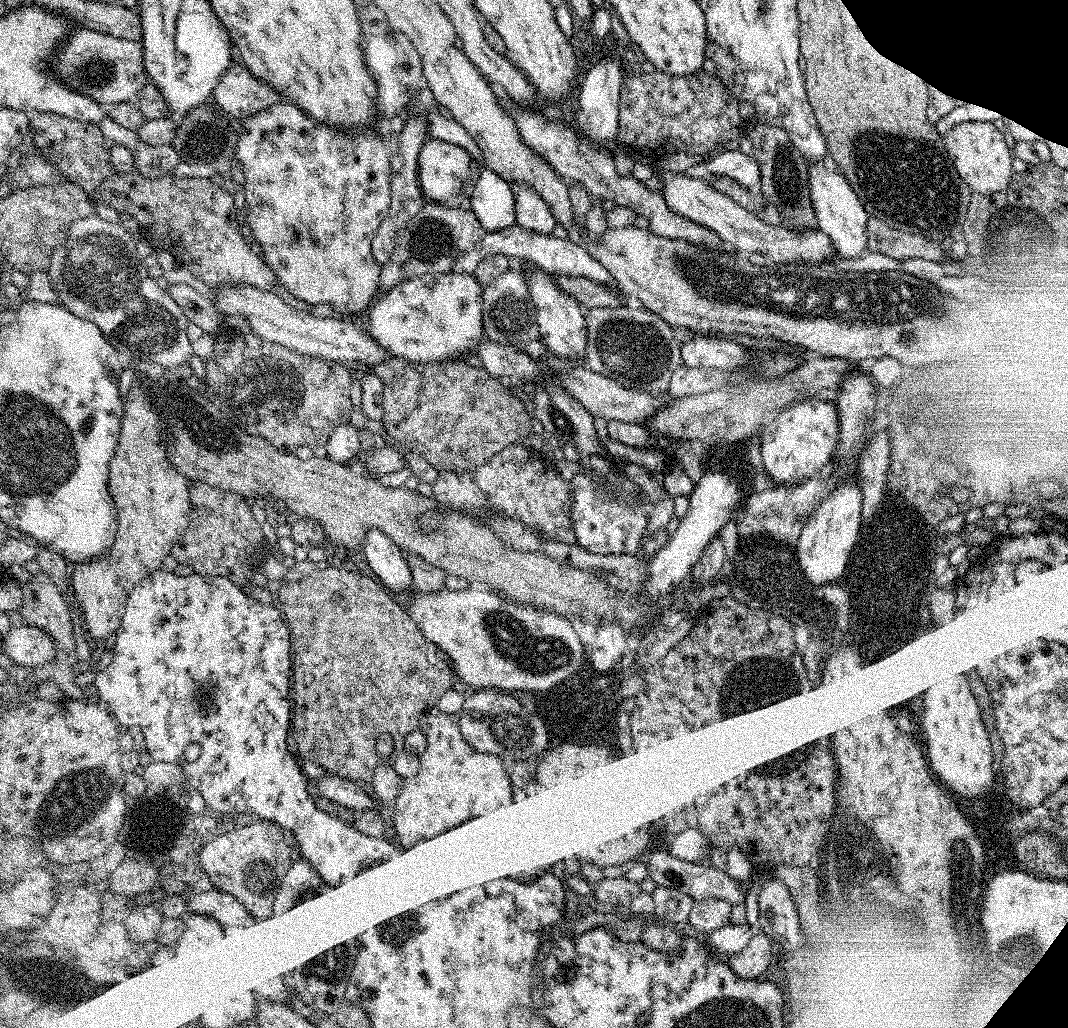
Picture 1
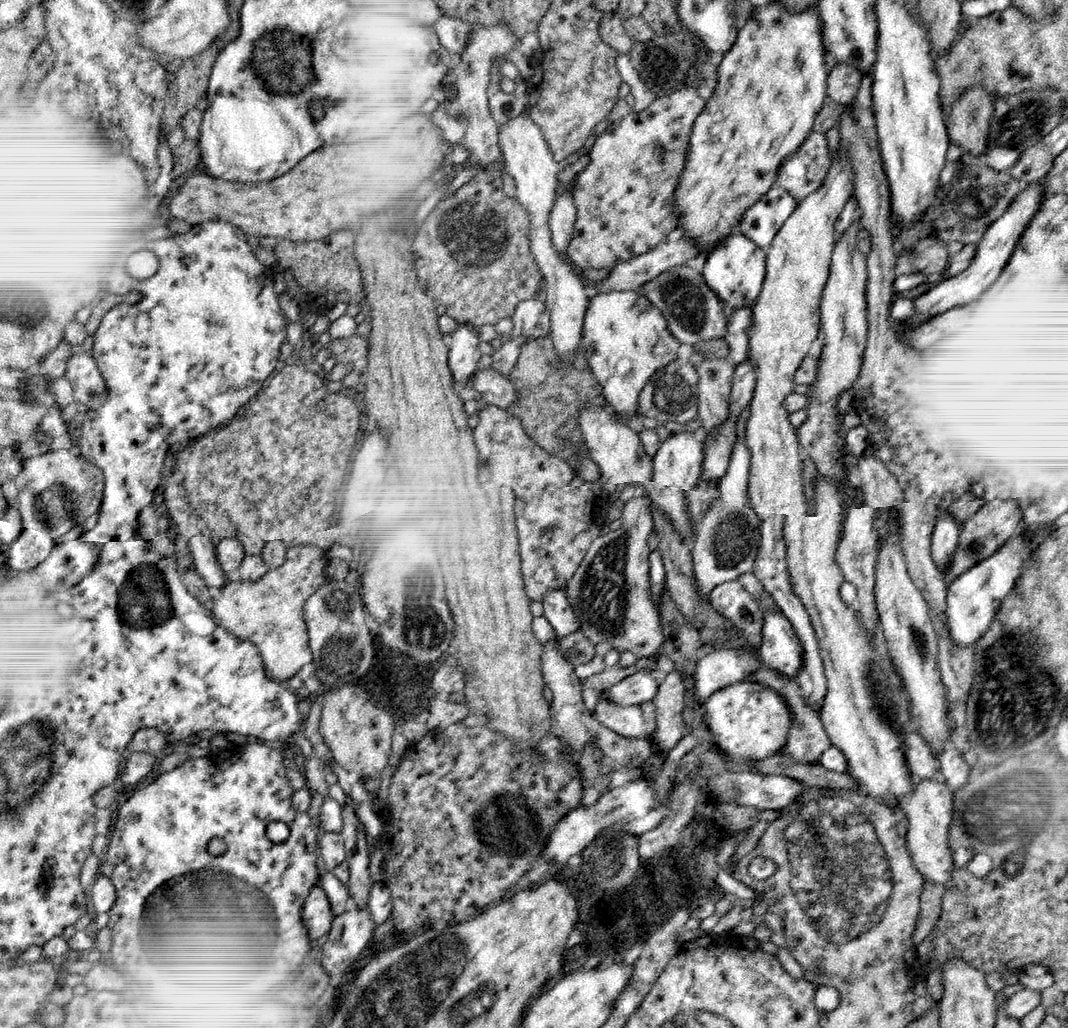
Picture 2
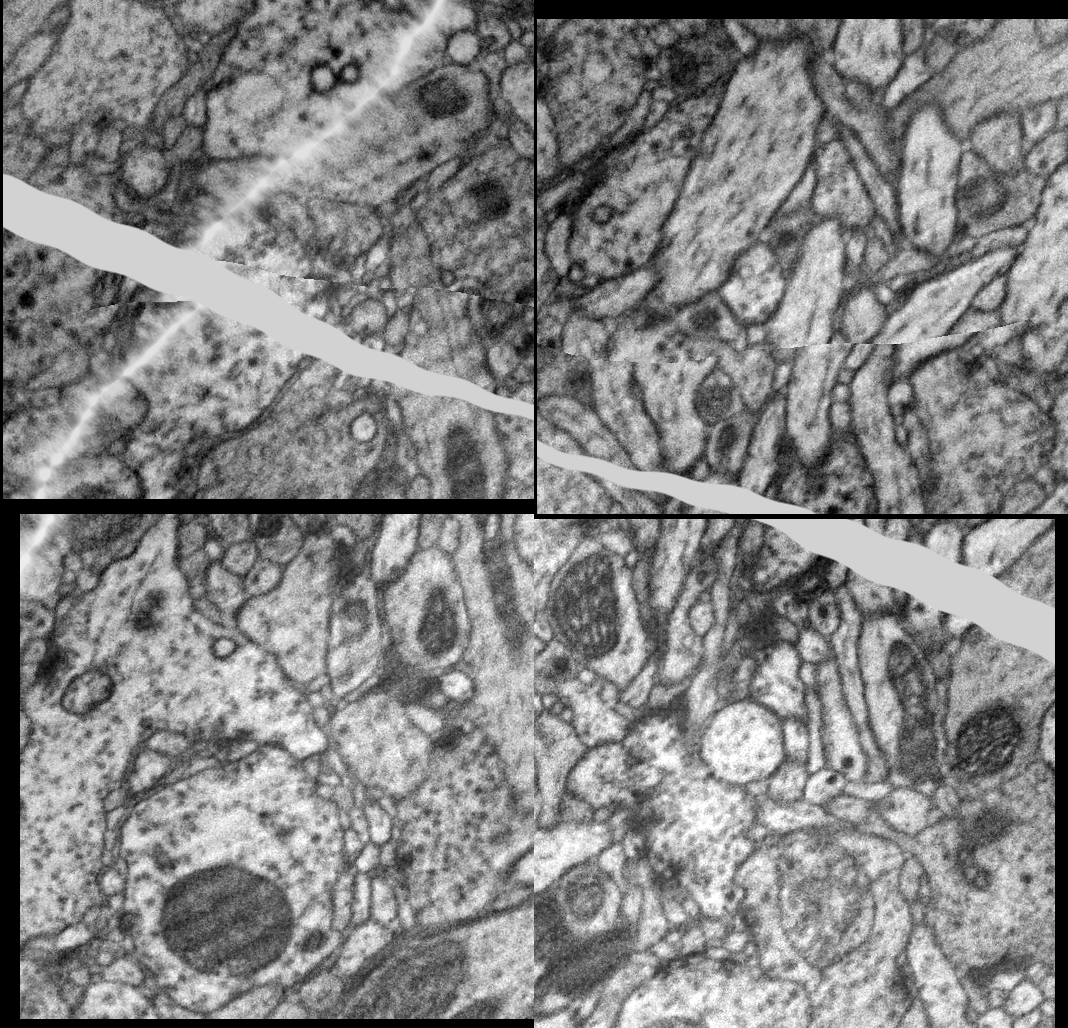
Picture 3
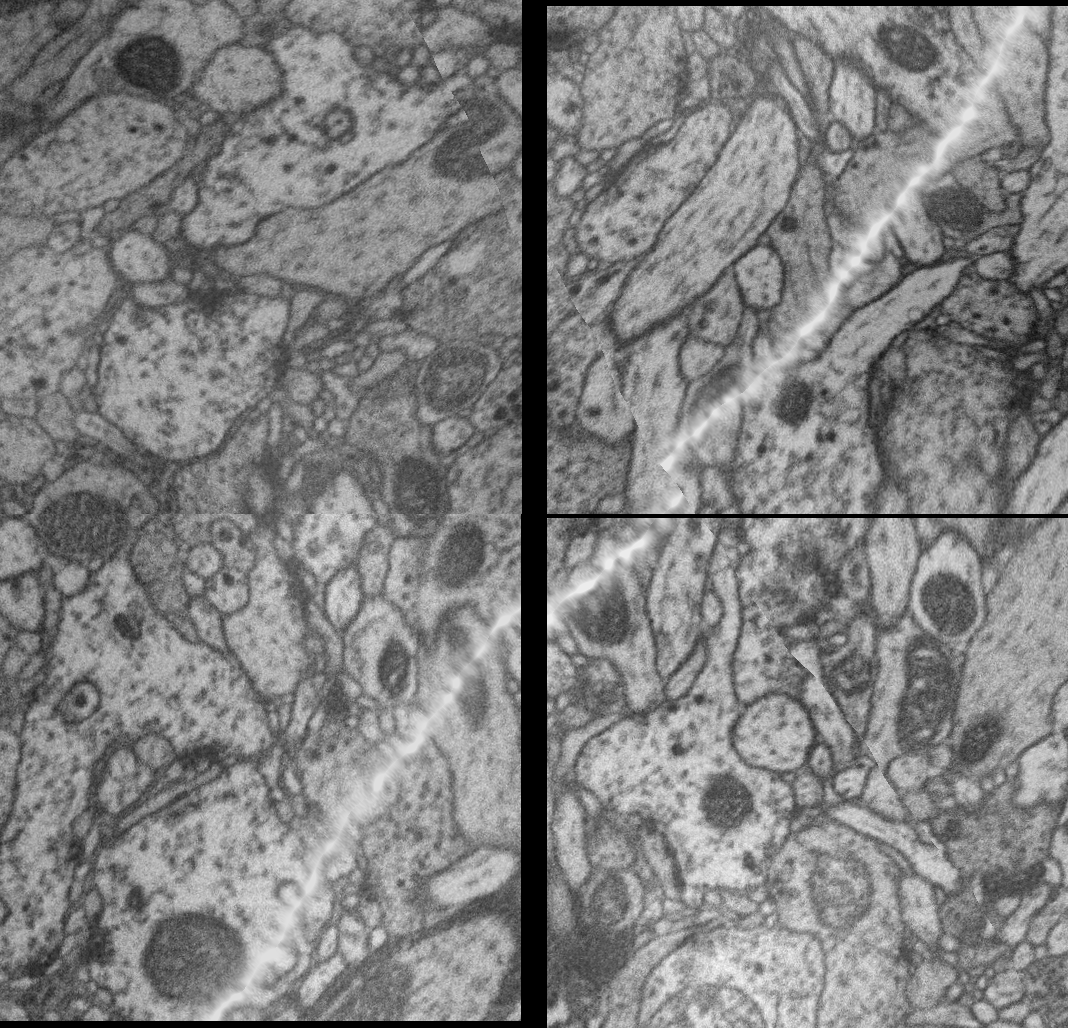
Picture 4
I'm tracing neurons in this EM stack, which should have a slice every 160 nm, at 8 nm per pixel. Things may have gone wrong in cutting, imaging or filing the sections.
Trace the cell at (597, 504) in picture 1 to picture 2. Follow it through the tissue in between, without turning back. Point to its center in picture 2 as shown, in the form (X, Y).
(557, 609)

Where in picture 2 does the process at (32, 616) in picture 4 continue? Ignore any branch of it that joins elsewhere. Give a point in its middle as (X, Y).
(35, 547)

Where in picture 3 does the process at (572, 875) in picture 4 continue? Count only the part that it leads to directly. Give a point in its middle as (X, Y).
(557, 747)

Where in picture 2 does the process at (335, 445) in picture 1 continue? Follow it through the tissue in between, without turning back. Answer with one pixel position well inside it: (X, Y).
(464, 347)

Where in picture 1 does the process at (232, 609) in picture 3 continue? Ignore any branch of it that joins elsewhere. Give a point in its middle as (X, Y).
(348, 793)

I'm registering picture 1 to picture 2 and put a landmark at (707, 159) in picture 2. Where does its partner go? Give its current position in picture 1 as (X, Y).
(336, 138)

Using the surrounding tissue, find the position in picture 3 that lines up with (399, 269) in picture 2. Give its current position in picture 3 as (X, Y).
(414, 231)

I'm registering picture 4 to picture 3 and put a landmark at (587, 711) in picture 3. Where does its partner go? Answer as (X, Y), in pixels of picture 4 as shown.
(605, 700)

